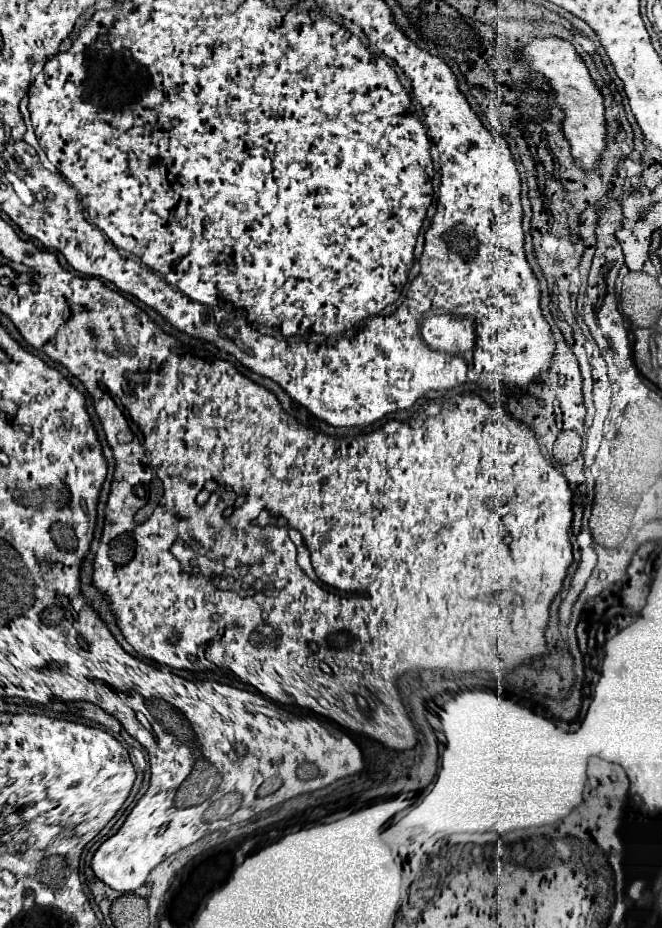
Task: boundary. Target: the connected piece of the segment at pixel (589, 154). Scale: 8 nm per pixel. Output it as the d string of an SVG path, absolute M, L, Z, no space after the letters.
M549 37L549 39L533 39L531 45L519 51L519 61L527 63L531 69L543 73L555 95L561 97L561 109L565 111L563 133L571 143L573 157L581 163L583 169L593 169L595 159L605 151L605 115L603 115L603 97L595 89L591 75L583 63L583 59L575 53L575 47L567 41Z

